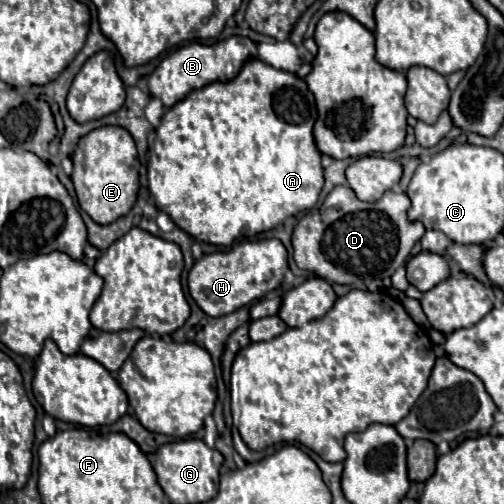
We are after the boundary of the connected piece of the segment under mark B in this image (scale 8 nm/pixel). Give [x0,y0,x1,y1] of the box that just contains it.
[148,37,256,107]

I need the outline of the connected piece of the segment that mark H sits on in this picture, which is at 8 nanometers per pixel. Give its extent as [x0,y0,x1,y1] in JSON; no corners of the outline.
[188,239,288,317]

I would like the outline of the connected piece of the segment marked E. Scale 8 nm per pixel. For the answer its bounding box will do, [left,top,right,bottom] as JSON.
[72,127,138,225]

